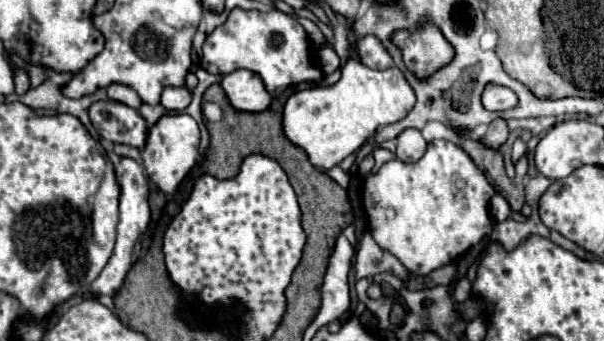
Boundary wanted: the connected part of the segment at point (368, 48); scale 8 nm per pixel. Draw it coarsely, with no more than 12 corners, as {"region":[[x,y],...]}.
{"region":[[375,37],[359,39],[361,63],[371,69],[393,67],[391,55]]}

